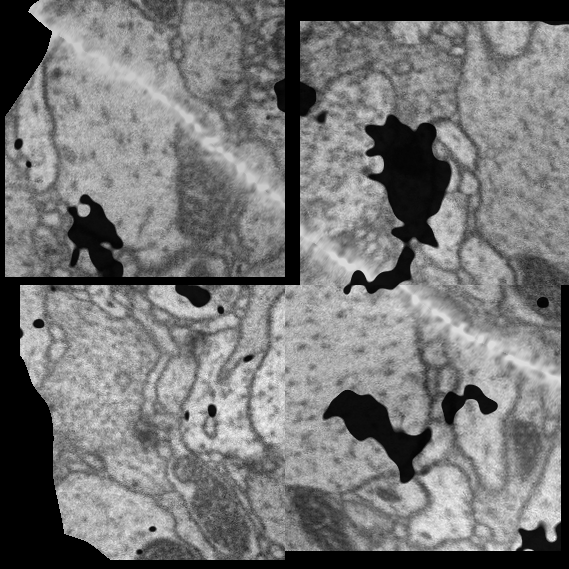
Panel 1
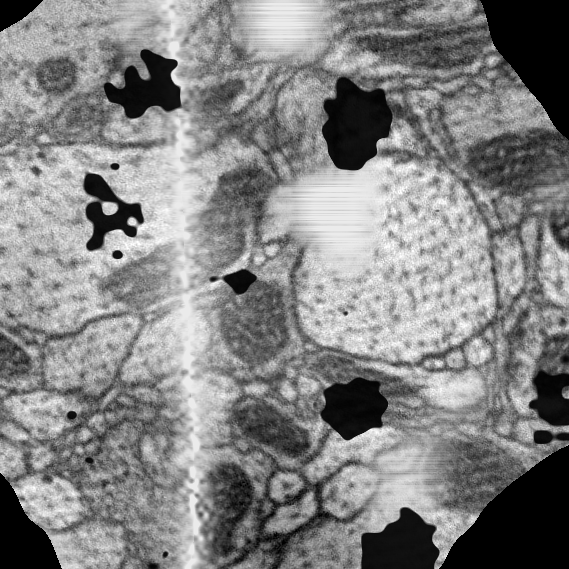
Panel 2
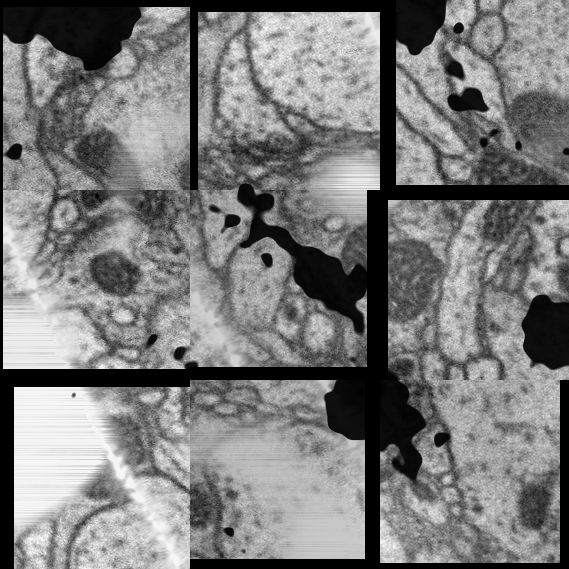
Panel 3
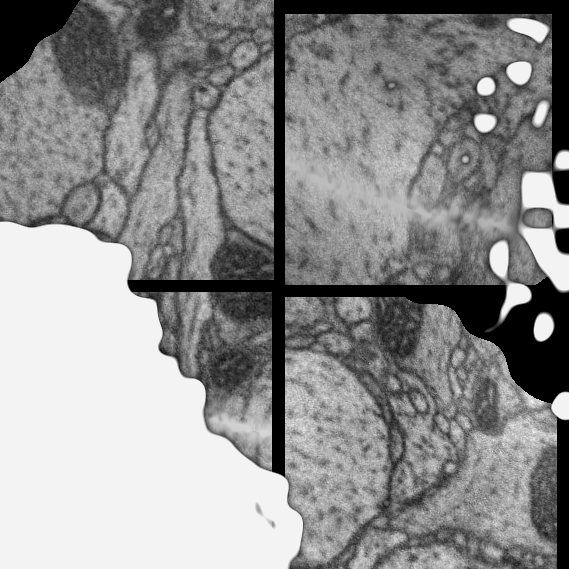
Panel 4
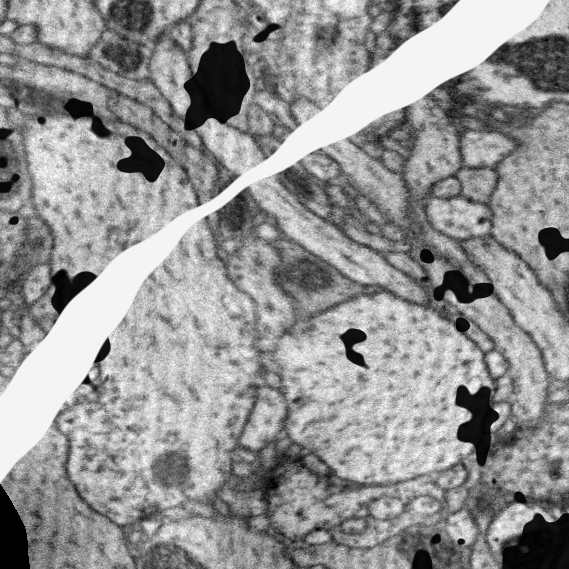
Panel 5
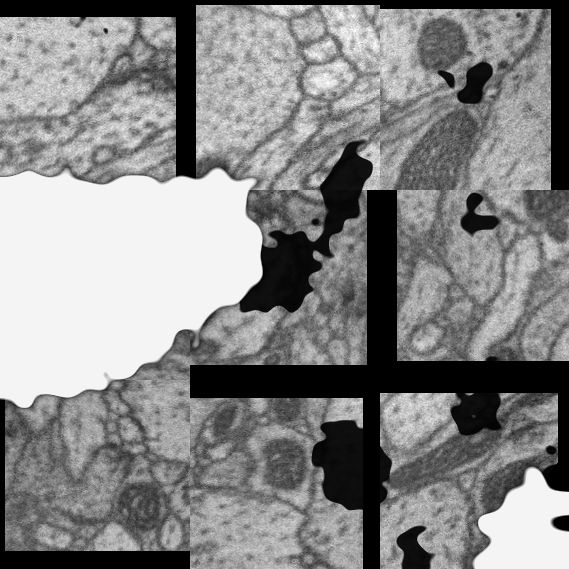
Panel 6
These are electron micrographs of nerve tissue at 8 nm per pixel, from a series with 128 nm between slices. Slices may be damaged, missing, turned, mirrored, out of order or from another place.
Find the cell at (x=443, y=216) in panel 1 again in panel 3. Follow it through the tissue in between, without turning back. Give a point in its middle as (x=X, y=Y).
(x=476, y=81)

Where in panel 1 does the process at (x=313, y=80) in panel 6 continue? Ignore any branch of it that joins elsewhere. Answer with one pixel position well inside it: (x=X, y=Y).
(x=466, y=154)

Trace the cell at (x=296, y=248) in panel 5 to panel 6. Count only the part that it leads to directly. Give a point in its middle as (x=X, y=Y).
(x=227, y=472)

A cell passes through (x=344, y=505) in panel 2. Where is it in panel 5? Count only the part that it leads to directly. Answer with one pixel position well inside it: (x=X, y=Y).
(x=487, y=148)

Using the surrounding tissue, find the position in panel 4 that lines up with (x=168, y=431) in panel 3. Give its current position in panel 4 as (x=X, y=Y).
(x=190, y=248)

